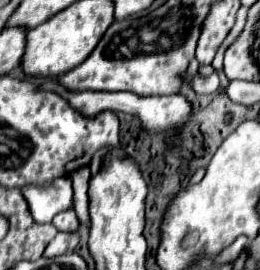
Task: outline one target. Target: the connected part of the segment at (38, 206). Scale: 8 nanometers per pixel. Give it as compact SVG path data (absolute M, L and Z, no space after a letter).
M69 176L55 178L49 186L29 184L21 188L35 222L51 222L51 218L73 206L73 188Z

